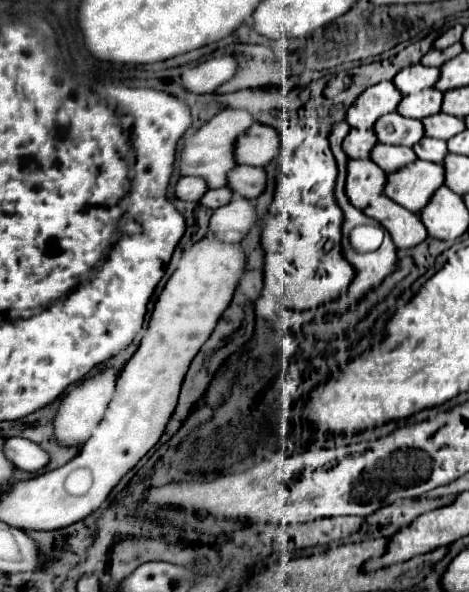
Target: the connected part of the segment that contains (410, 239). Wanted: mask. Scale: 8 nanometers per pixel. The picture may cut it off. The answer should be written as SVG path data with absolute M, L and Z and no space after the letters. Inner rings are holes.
M381 195L377 201L373 201L365 215L377 219L393 237L393 243L399 249L411 249L427 239L427 229L421 223L417 213L405 211L399 203L393 203L389 197Z

